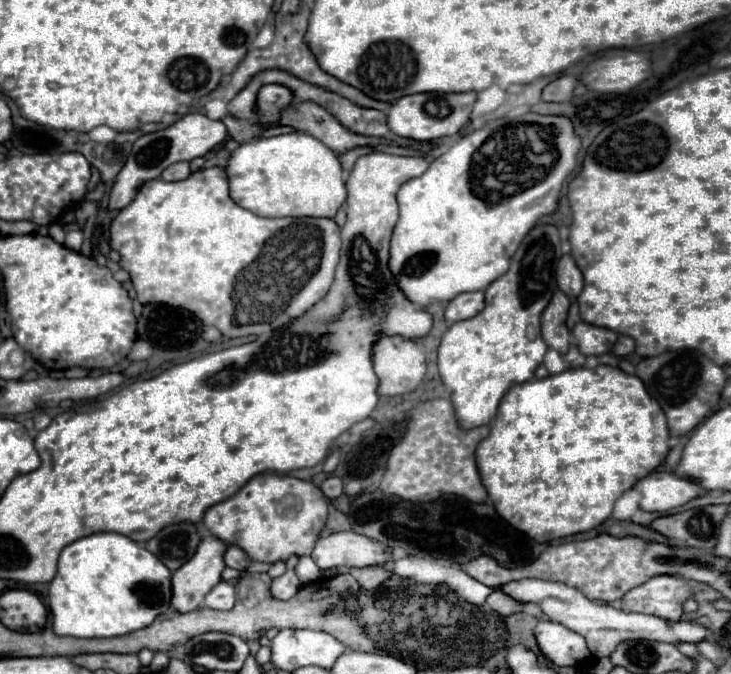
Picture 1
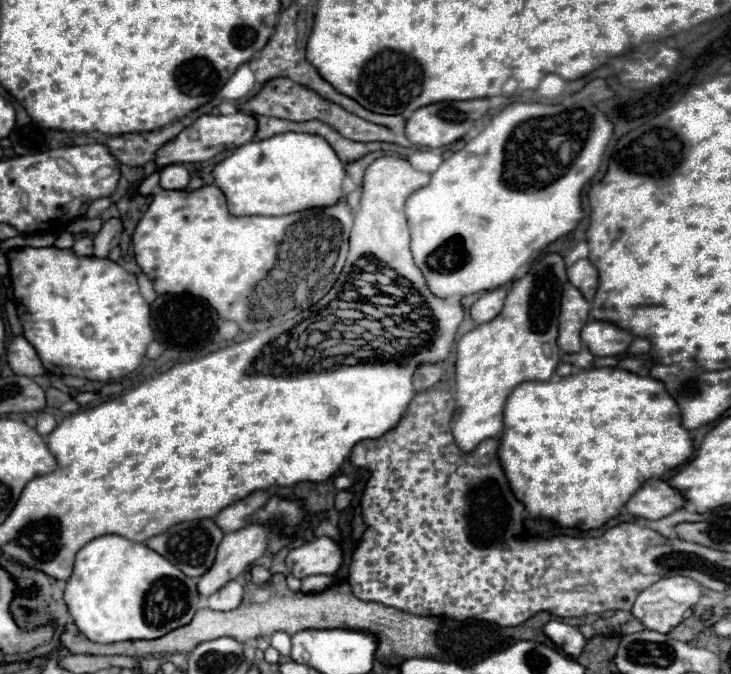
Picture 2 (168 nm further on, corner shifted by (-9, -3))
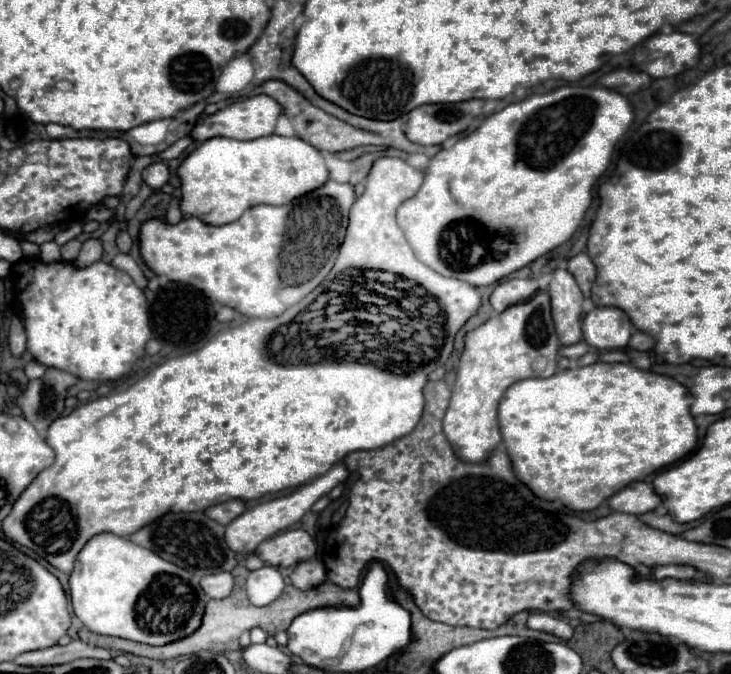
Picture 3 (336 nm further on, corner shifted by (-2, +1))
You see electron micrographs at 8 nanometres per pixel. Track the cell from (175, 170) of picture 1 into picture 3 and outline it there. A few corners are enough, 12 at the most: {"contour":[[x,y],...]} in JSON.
{"contour":[[155,162],[143,170],[143,180],[151,188],[169,182],[165,162]]}

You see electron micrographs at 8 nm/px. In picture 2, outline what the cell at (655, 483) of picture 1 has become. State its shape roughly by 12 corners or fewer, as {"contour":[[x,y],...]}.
{"contour":[[648,480],[628,502],[634,518],[658,520],[684,506],[666,480]]}

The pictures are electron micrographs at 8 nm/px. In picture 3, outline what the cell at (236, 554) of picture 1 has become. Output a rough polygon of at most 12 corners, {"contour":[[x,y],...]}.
{"contour":[[273,566],[249,572],[247,596],[267,606],[281,596],[283,576]]}

